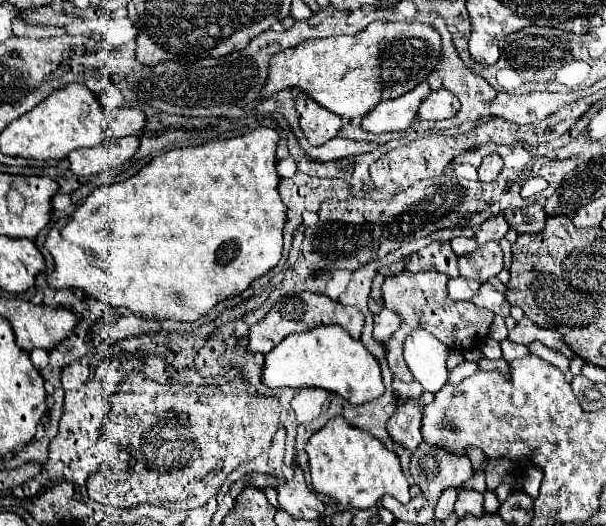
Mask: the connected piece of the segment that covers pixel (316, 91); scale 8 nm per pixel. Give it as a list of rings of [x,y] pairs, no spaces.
[[[375,21],[367,29],[355,35],[339,35],[325,39],[307,39],[297,47],[283,49],[275,53],[269,61],[269,75],[261,89],[261,97],[269,97],[283,89],[299,87],[313,101],[317,101],[327,111],[343,117],[343,119],[359,119],[369,113],[377,103],[385,99],[397,99],[407,91],[415,89],[419,83],[427,79],[427,75],[441,63],[441,37],[439,33],[423,23],[385,23]]]

